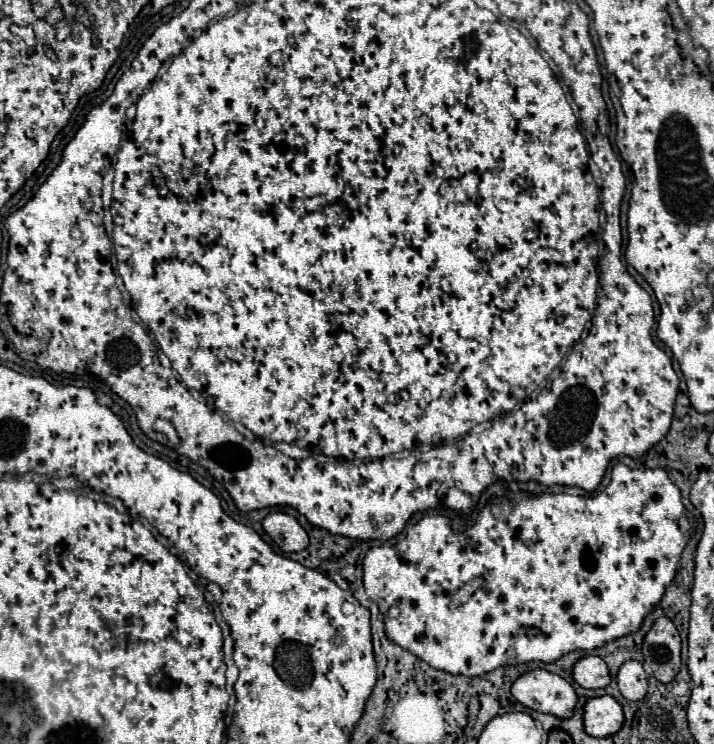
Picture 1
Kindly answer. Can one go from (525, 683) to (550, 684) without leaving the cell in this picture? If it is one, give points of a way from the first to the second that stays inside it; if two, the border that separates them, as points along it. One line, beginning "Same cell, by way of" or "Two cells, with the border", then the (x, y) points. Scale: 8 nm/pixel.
Same cell, by way of (538, 685)

